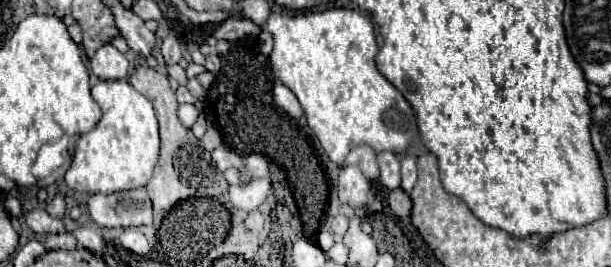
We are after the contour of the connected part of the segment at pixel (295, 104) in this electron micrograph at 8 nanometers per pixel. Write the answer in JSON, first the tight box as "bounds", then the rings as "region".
{"bounds":[273,84,303,118],"region":[[[275,84],[275,88],[273,88],[273,100],[275,100],[275,104],[279,106],[279,108],[283,108],[291,118],[301,118],[303,116],[303,108],[301,108],[301,104],[299,104],[299,100],[297,100],[297,96],[287,88],[287,86],[283,86],[283,84]]]}

